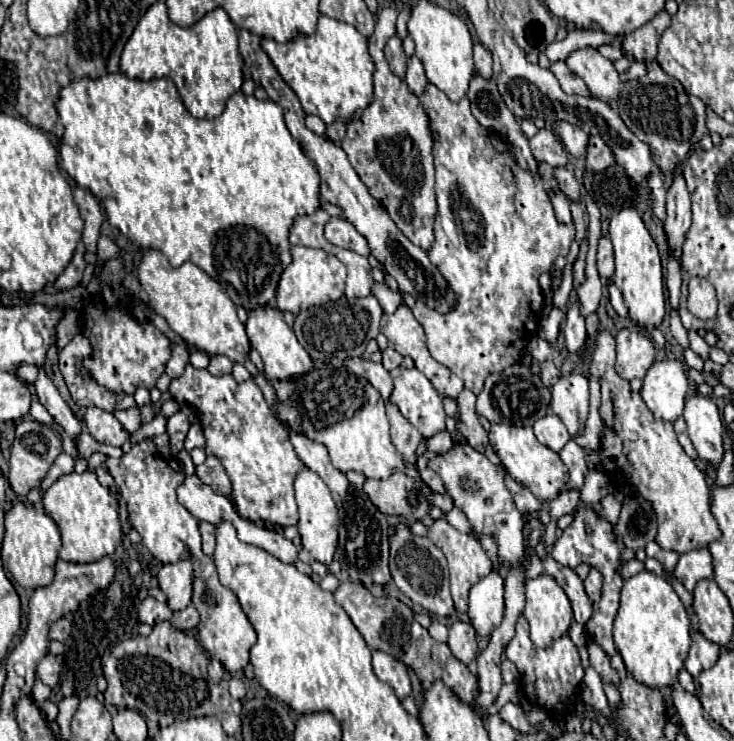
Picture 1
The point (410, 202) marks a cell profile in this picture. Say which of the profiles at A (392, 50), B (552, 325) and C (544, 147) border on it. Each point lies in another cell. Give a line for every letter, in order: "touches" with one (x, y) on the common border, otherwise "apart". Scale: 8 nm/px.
A: touches (388, 62)
B: apart
C: apart

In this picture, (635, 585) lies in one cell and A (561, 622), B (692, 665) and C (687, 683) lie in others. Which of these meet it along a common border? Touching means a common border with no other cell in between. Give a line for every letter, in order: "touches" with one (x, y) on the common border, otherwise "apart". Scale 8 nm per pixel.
A: apart
B: touches (689, 648)
C: touches (677, 676)

